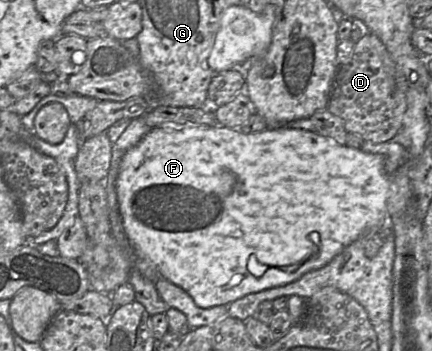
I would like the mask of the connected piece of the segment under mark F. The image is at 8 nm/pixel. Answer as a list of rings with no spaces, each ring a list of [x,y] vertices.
[[[160,126],[152,128],[136,146],[124,154],[115,187],[123,228],[134,251],[154,263],[164,279],[185,290],[198,307],[207,309],[228,306],[248,294],[291,283],[305,273],[327,265],[357,239],[380,234],[383,222],[388,217],[387,199],[391,179],[401,167],[398,165],[393,171],[387,171],[386,159],[385,155],[340,145],[329,137],[302,129],[266,128],[262,132],[245,134],[225,126]]]

